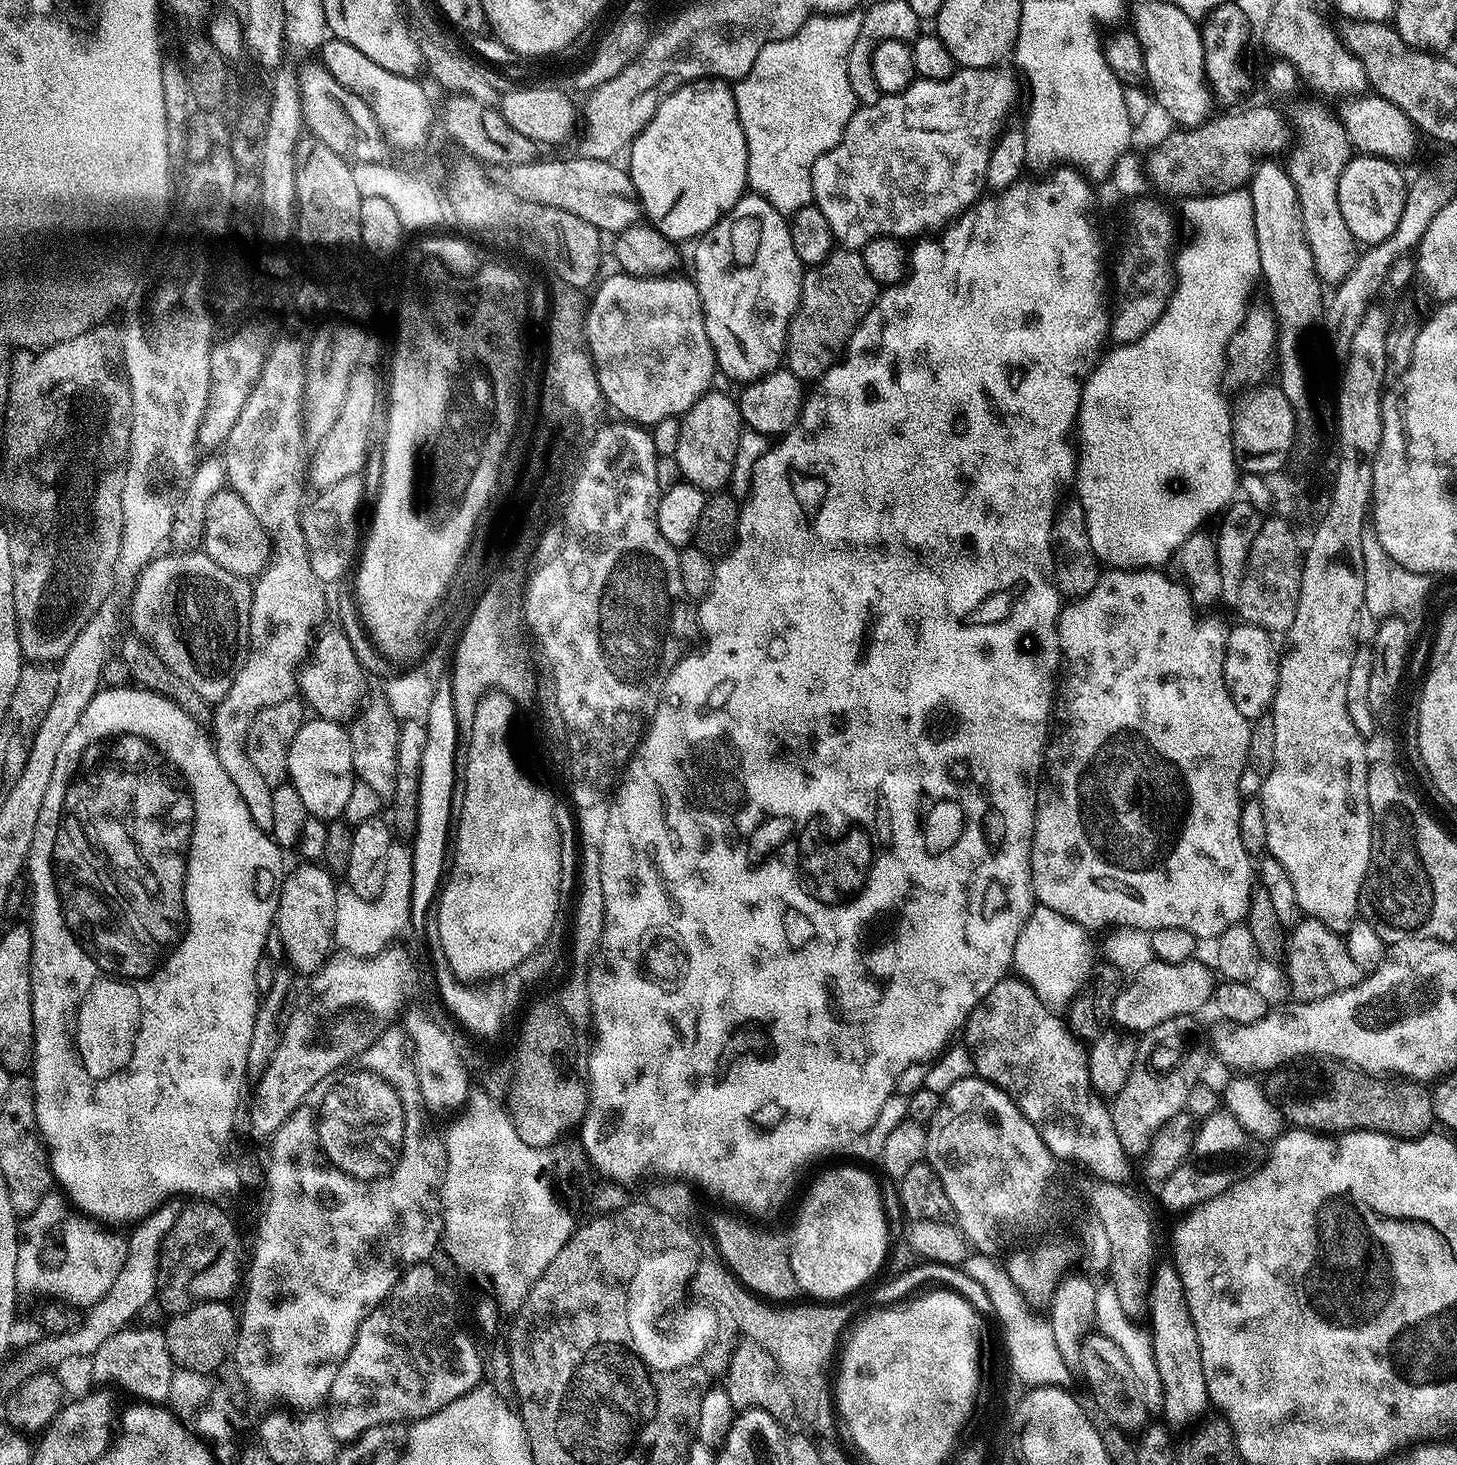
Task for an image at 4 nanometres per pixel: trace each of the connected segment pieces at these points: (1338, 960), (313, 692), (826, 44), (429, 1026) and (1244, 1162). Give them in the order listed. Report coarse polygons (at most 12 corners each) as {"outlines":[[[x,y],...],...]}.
{"outlines":[[[1302,918],[1287,936],[1293,1001],[1350,990],[1366,974],[1344,936]],[[339,626],[315,633],[298,692],[322,720],[357,711],[366,675]],[[863,11],[815,14],[735,81],[748,188],[791,214],[856,113]],[[420,1008],[403,1013],[410,1063],[433,1117],[470,1095],[455,1042]],[[1227,1111],[1203,1117],[1192,1153],[1159,1185],[1187,1214],[1253,1171],[1252,1137]]]}

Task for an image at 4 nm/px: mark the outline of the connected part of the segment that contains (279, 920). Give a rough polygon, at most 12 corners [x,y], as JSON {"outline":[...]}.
{"outline":[[316,862],[284,877],[274,931],[312,978],[334,952],[337,877]]}

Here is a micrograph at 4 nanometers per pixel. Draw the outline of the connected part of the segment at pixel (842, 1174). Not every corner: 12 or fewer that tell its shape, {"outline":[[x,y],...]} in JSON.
{"outline":[[864,1168],[808,1188],[788,1257],[801,1293],[836,1302],[889,1257]]}

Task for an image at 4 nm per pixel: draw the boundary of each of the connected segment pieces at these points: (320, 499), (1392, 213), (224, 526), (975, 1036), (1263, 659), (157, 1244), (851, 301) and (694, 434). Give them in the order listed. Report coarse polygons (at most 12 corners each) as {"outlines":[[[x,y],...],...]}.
{"outlines":[[[363,475],[317,491],[300,521],[323,584],[349,575]],[[1356,154],[1338,206],[1361,245],[1386,242],[1408,197],[1397,165]],[[231,490],[210,498],[202,550],[222,570],[255,578],[268,531]],[[1026,981],[962,1029],[975,1075],[1061,1161],[1124,1184],[1088,1052]],[[1240,622],[1224,651],[1242,718],[1269,715],[1280,677],[1273,633]],[[181,1203],[127,1235],[122,1270],[84,1320],[30,1348],[36,1366],[92,1356],[155,1301],[160,1252]],[[859,251],[804,273],[787,371],[825,376],[876,303]],[[705,392],[679,417],[681,477],[706,494],[729,487],[739,403]]]}

